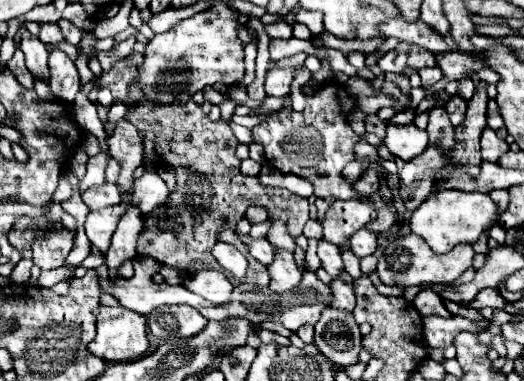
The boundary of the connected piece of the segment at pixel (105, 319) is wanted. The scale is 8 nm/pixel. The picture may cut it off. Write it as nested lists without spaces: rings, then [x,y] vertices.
[[[99,306],[97,308],[97,336],[95,340],[87,346],[87,350],[97,356],[103,358],[107,364],[113,362],[129,362],[129,360],[137,360],[141,358],[149,348],[149,340],[147,340],[147,320],[145,316],[139,316],[137,312],[131,312],[123,306]]]

